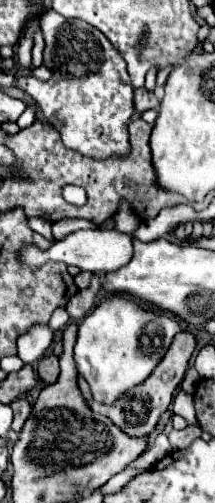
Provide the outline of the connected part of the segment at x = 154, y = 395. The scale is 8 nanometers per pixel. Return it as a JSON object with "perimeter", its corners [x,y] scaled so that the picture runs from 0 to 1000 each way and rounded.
{"perimeter":[[[828,662],[791,686],[791,694],[772,698],[763,714],[716,730],[716,738],[688,746],[688,753],[670,753],[651,765],[633,765],[614,777],[586,777],[577,785],[558,785],[540,793],[540,801],[456,801],[428,793],[428,781],[419,781],[419,769],[409,761],[391,757],[391,750],[363,746],[363,769],[372,769],[372,781],[381,789],[400,793],[400,801],[419,805],[419,813],[437,821],[465,821],[465,825],[493,825],[502,833],[521,833],[521,841],[540,841],[558,853],[577,853],[577,861],[614,865],[614,869],[660,869],[660,865],[688,865],[726,853],[735,845],[735,833],[753,829],[753,821],[781,813],[781,805],[809,797],[809,785],[819,785],[819,773],[837,765],[837,757],[856,753],[856,742],[874,734],[874,718],[902,702],[902,690],[912,690],[912,674],[893,670],[893,662]]]}

